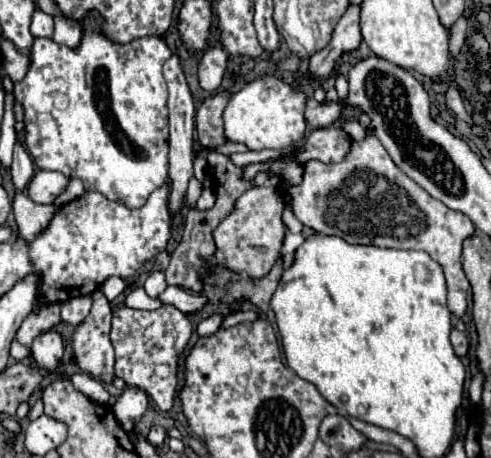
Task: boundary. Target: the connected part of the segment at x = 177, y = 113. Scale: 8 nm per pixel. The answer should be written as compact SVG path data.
M172 56L170 60L166 60L164 64L164 78L168 84L168 109L169 109L169 182L170 193L168 196L168 210L172 212L172 226L178 228L182 224L182 206L184 206L184 198L186 198L186 188L188 188L188 180L194 176L192 170L192 146L194 146L194 102L192 102L192 94L190 88L186 84L182 66L178 62L176 56Z

